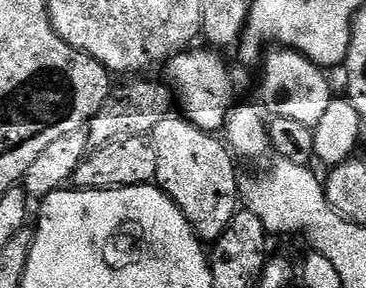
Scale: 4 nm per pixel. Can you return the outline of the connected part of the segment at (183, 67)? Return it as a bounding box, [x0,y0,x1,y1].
[165,48,238,132]

